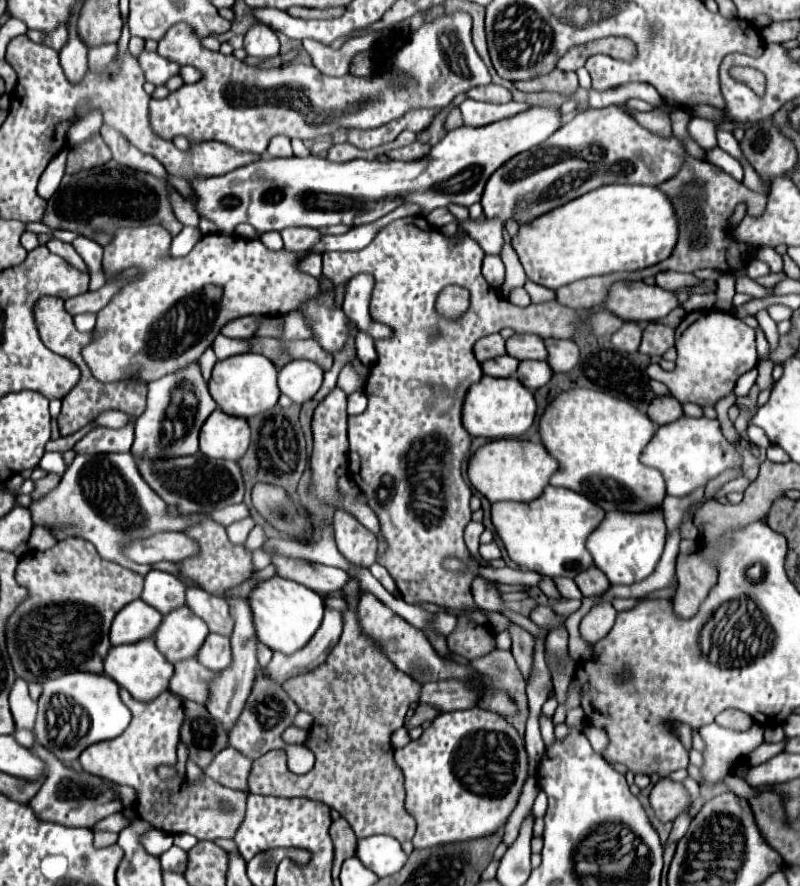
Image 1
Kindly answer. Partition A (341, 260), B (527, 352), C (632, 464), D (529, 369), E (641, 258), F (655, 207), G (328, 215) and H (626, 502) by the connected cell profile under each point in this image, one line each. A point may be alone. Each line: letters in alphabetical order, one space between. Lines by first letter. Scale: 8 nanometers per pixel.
A
B
C H
D
E F
G

